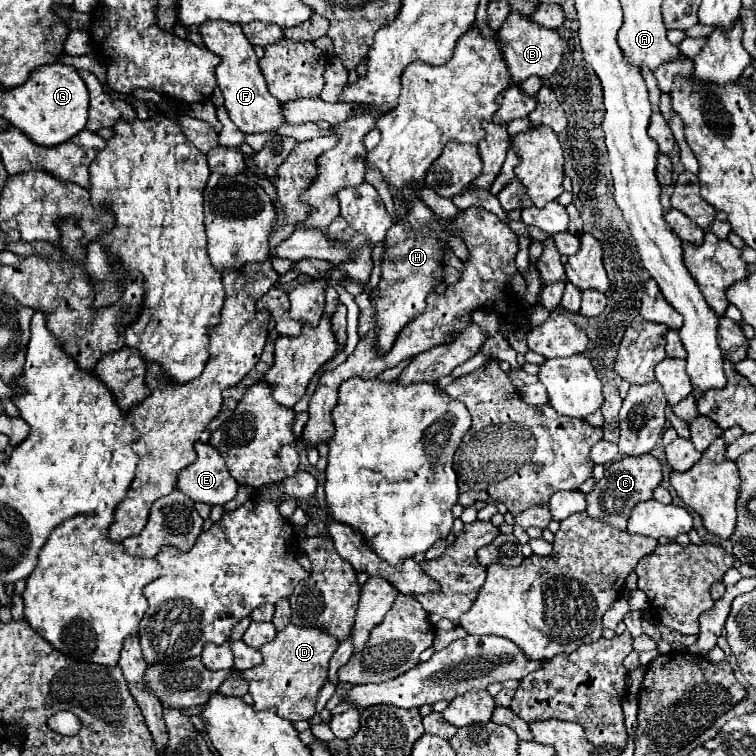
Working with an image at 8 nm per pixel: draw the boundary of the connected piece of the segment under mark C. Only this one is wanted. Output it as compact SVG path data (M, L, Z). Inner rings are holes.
M636 455L636 457L622 457L606 467L604 477L594 485L594 489L586 495L586 513L592 519L604 521L620 531L626 529L630 511L640 503L652 499L654 489L662 481L662 465L652 455Z

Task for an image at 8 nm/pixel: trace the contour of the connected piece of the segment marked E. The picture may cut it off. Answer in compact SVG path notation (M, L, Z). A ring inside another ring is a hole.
M194 443L198 459L180 471L176 489L192 501L208 505L224 505L238 491L236 479L228 473L222 455L210 443Z

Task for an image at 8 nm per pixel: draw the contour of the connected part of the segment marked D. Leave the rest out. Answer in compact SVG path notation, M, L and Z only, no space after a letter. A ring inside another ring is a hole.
M288 625L276 633L276 639L260 649L264 661L258 667L242 671L242 677L250 681L250 693L254 697L254 709L278 707L278 715L288 721L310 719L316 713L316 701L322 685L328 679L328 663L338 647L338 639L326 629Z

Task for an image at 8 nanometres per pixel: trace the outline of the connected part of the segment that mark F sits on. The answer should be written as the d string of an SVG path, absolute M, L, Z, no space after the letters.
M206 21L200 25L200 37L212 53L216 53L222 63L216 67L218 87L224 95L224 107L230 119L242 133L276 133L278 127L284 125L284 115L280 111L280 101L270 95L266 87L266 79L260 73L258 57L254 47L246 41L242 27L226 21Z

